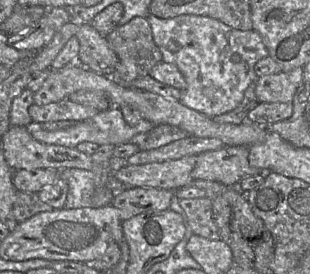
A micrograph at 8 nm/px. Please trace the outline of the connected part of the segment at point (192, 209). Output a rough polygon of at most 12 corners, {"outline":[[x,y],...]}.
{"outline":[[211,198],[181,199],[187,226],[194,235],[220,240]]}

